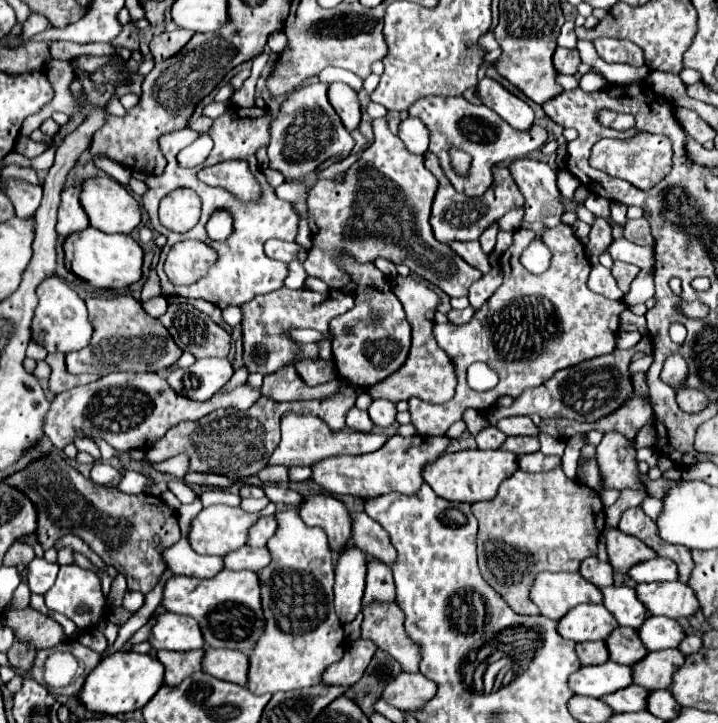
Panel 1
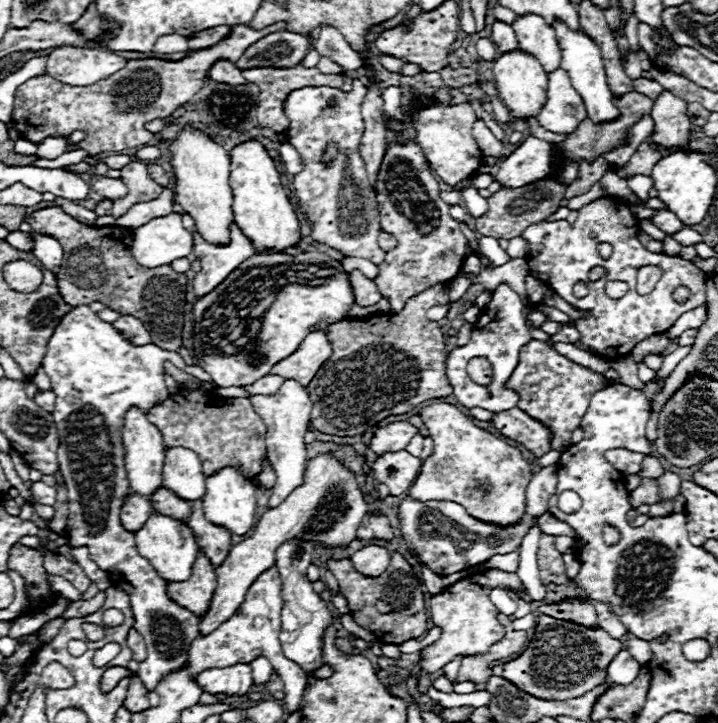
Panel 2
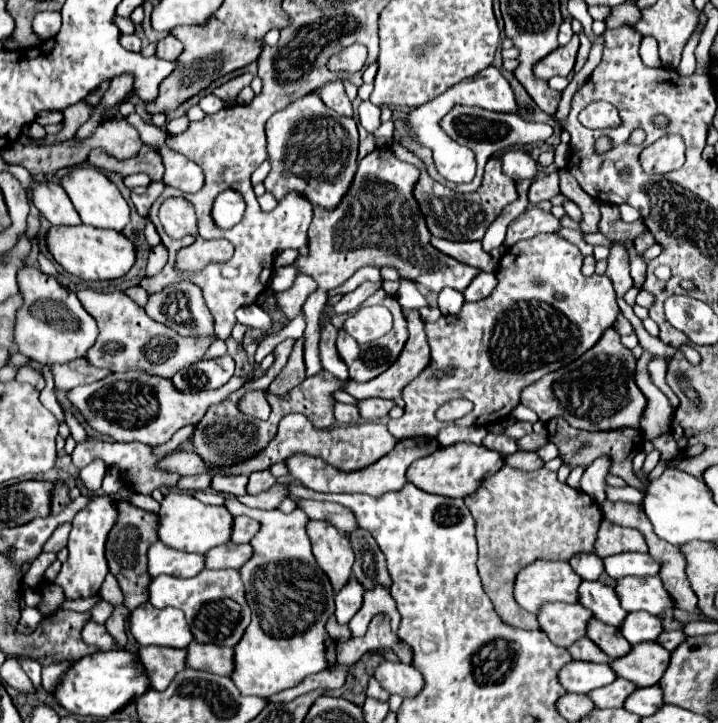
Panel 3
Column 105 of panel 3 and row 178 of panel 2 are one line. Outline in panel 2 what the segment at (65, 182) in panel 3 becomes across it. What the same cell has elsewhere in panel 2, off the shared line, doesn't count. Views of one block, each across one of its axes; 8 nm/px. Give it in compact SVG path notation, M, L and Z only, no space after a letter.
M190 124L178 134L178 138L168 146L170 164L174 172L174 194L176 202L190 214L196 222L198 232L210 244L230 242L230 222L232 222L232 190L228 184L230 158L226 150L214 142L206 132L194 130Z

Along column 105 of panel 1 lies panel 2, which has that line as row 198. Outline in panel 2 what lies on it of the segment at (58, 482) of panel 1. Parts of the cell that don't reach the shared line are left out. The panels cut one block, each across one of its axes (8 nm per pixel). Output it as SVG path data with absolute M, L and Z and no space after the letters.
M540 180L540 182L532 182L528 186L522 186L522 188L506 188L504 186L502 190L494 192L488 198L490 208L488 208L486 216L480 216L478 220L474 220L474 226L476 226L478 234L492 236L498 240L500 238L510 240L514 236L522 236L522 232L530 224L536 224L558 210L560 202L564 200L564 192L566 192L566 186L562 186L556 180Z

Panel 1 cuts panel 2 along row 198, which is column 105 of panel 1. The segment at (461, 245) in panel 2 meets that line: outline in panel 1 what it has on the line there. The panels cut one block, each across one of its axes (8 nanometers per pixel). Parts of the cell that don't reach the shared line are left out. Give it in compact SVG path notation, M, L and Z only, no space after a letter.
M114 372L108 374L92 384L86 386L76 386L68 392L62 392L58 396L54 396L54 400L50 402L48 414L44 418L44 434L52 440L56 450L62 450L64 446L72 444L76 438L102 438L106 440L110 446L114 446L120 452L128 452L128 450L148 450L148 446L152 446L156 440L160 440L172 426L176 426L178 422L184 420L200 420L206 414L218 410L218 408L238 408L238 410L248 410L256 400L260 398L260 390L248 388L246 384L242 384L240 388L236 388L230 394L216 394L206 402L196 402L190 398L184 398L180 394L176 394L166 378L162 374L154 374L154 372L146 372L146 374L132 374L132 372Z

